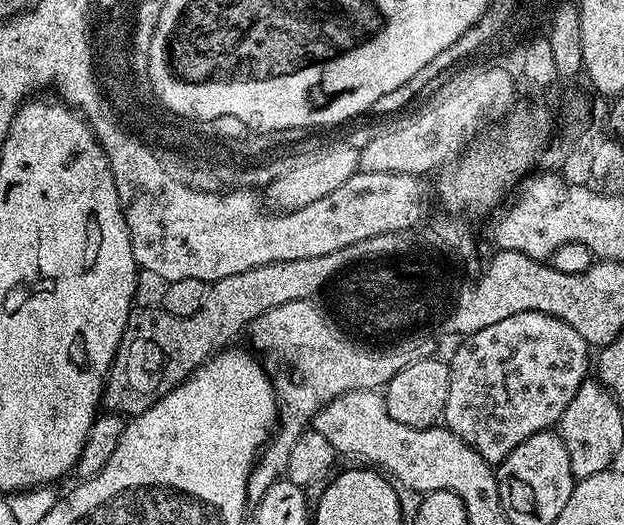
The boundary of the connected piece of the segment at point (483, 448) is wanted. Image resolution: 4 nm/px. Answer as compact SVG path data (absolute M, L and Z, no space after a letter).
M513 314L510 318L502 318L502 322L494 322L494 326L486 326L486 330L463 337L459 342L461 344L450 356L448 365L450 390L446 393L442 424L462 438L462 442L478 450L486 463L493 466L509 456L514 446L522 446L526 438L555 429L562 414L566 414L566 406L570 406L574 394L578 394L578 386L590 376L590 346L574 326L550 314Z

